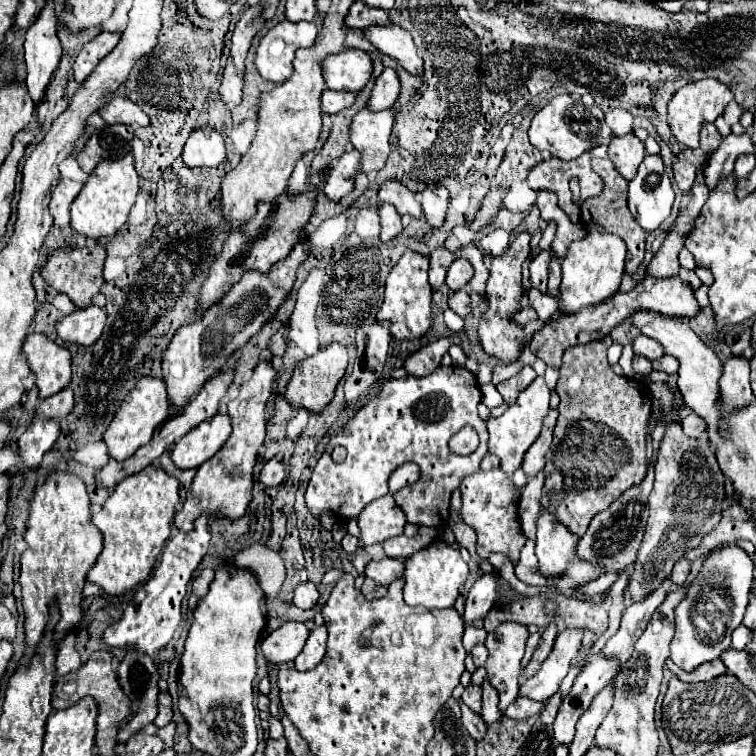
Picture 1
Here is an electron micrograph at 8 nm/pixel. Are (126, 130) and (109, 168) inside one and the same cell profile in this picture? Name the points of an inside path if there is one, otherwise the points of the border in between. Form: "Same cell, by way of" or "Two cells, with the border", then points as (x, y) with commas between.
Two cells, with the border (89, 174), (92, 171), (94, 171), (94, 167), (97, 167), (98, 163), (101, 163), (104, 159), (117, 159), (132, 152)

